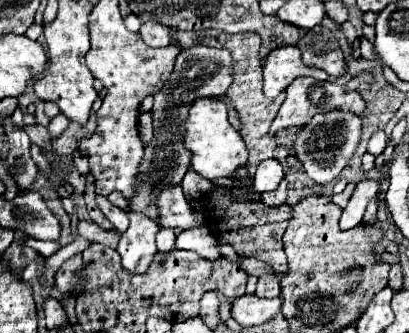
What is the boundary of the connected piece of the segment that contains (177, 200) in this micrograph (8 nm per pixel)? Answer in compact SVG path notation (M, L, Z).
M180 185L162 189L154 199L154 205L158 207L158 219L162 227L206 227L204 215L192 211L190 203L184 199Z

